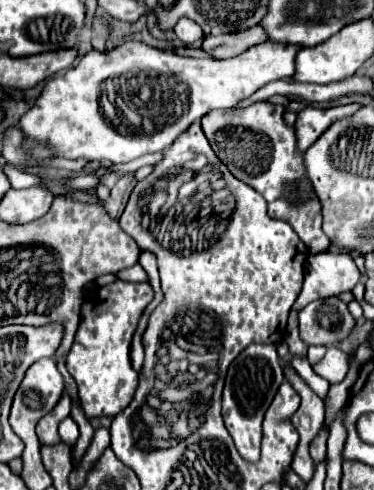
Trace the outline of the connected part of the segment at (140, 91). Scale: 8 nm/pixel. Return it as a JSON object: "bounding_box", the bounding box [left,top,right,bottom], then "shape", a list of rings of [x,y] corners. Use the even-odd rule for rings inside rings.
{"bounding_box":[20,40,300,164],"shape":[[[132,40],[110,52],[90,50],[76,68],[48,80],[44,92],[36,100],[36,106],[22,116],[20,126],[28,138],[36,138],[36,142],[52,146],[52,150],[65,159],[108,160],[112,164],[130,162],[144,154],[166,150],[180,136],[180,130],[186,130],[208,112],[232,108],[268,82],[292,78],[296,72],[294,60],[300,48],[300,44],[290,42],[264,42],[228,60],[184,58]]]}

